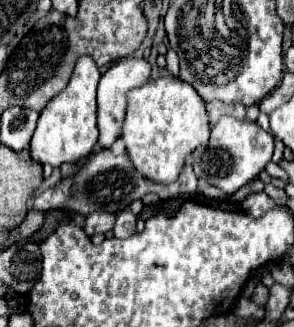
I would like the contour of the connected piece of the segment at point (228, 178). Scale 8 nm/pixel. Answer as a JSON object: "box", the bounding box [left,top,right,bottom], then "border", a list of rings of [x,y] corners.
{"box":[192,116,274,194],"border":[[[222,116],[218,124],[212,128],[212,136],[206,146],[200,146],[192,152],[194,156],[194,174],[204,178],[208,184],[222,188],[226,194],[234,194],[246,182],[254,180],[268,160],[272,160],[274,152],[274,136],[262,130],[256,122],[244,118],[238,120],[234,116]]]}

